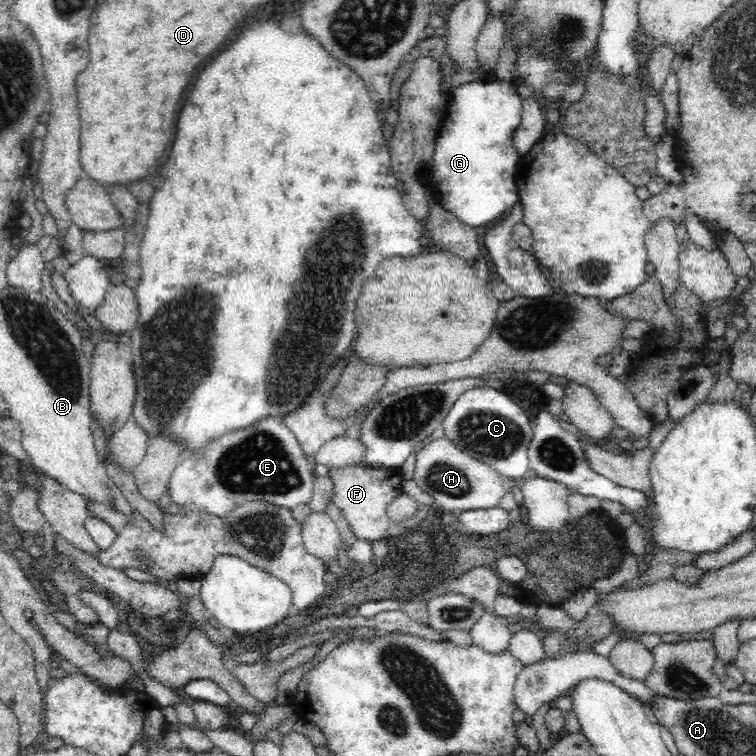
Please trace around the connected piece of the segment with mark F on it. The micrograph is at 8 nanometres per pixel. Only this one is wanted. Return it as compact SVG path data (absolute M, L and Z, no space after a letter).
M360 463L329 468L328 476L332 480L333 505L340 510L359 541L366 544L373 540L387 539L388 506L390 506L390 502L394 502L400 494L403 494L404 474L402 467L374 468L366 463Z

